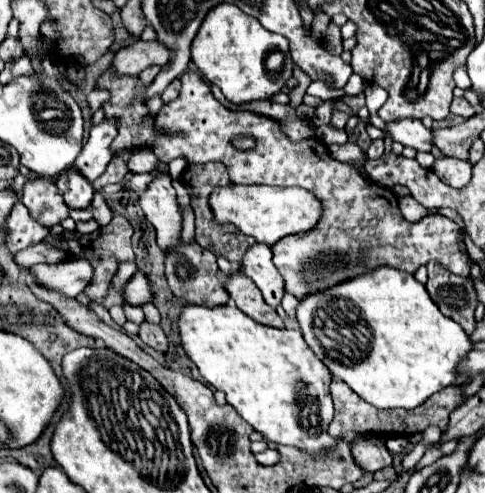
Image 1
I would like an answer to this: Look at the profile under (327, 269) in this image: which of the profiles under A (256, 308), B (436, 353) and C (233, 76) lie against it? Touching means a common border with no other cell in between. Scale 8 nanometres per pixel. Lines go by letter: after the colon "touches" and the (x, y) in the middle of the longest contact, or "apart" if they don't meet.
A: apart
B: touches (358, 277)
C: touches (205, 78)

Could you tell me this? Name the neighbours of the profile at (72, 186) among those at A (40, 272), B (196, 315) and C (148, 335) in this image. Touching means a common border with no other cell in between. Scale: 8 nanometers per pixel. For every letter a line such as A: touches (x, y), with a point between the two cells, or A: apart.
A: apart
B: apart
C: apart

